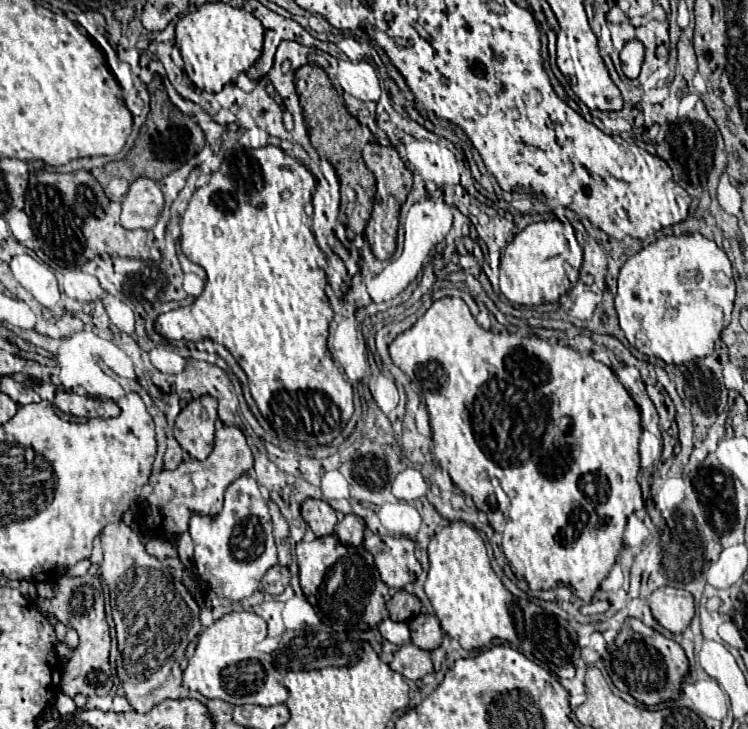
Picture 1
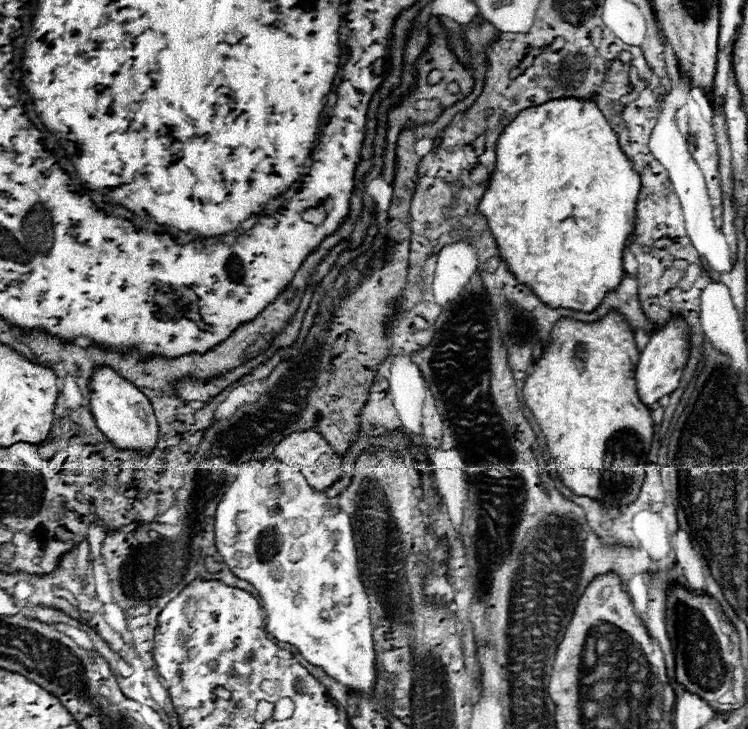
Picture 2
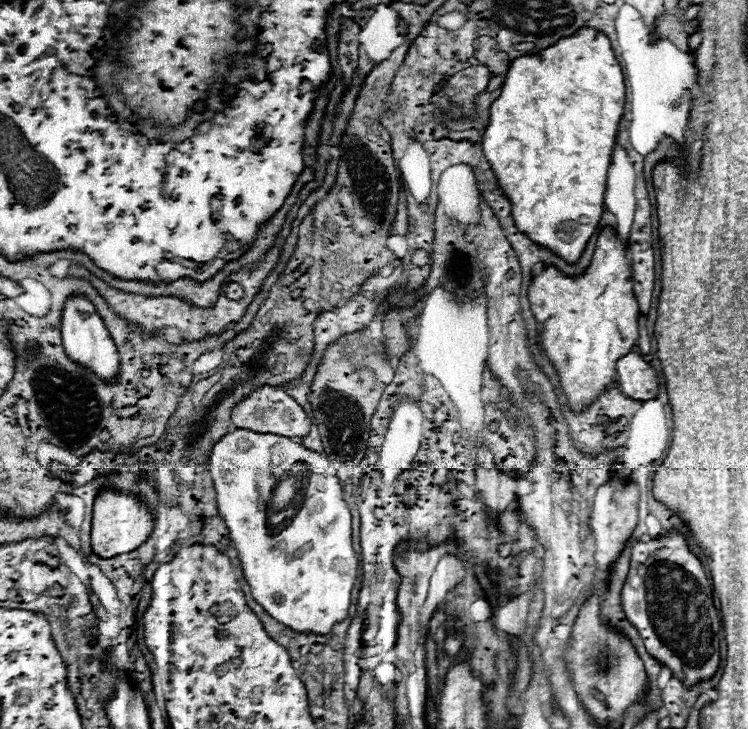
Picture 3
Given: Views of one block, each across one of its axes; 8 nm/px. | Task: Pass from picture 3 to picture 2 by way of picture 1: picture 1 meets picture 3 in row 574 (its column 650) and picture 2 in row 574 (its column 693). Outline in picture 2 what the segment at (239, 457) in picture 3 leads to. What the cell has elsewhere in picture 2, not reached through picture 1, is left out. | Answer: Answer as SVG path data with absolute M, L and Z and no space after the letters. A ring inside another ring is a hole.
M276 460L250 462L238 466L234 482L222 494L216 506L214 534L216 548L232 574L258 590L266 612L266 630L280 642L292 644L308 662L320 666L346 688L356 688L370 696L376 676L370 602L360 580L356 540L348 514L340 508L334 514L326 492L310 488L300 472Z

